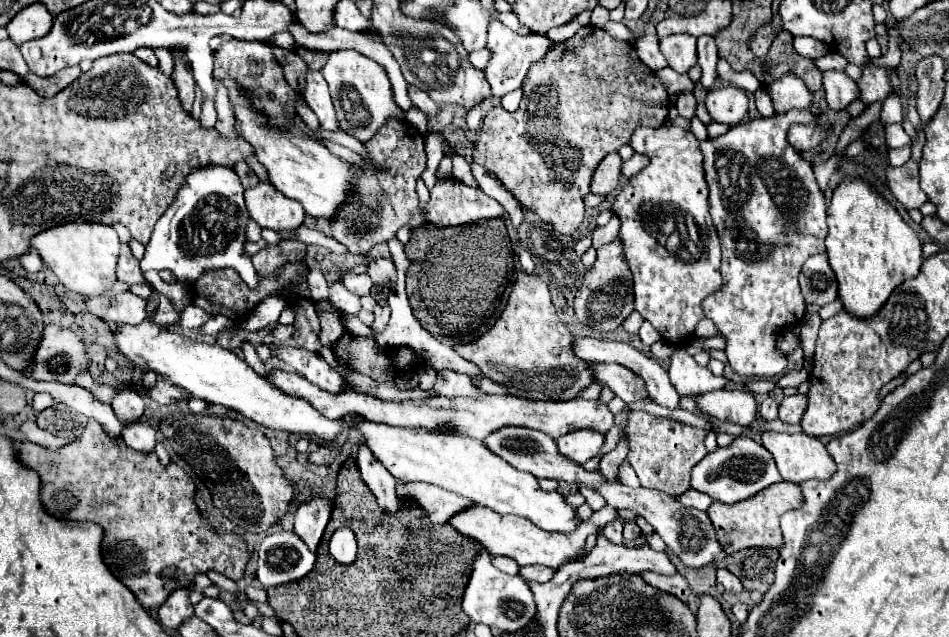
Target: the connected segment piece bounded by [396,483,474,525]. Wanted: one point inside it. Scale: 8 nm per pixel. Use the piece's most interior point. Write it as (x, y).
(439, 504)

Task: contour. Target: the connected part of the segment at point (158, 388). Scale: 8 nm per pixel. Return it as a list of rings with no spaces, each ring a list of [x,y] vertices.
[[[158,379],[158,383],[148,391],[148,395],[160,405],[174,405],[180,403],[182,399],[188,399],[188,393],[184,393],[184,389],[176,389],[172,383],[162,379]]]

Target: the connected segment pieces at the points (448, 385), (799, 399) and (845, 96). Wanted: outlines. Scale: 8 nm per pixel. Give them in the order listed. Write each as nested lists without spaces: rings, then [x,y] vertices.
[[[438,371],[436,381],[428,393],[434,393],[436,397],[482,397],[484,391],[480,391],[464,373],[456,371]]]
[[[792,395],[792,397],[784,397],[784,401],[780,403],[780,419],[784,423],[796,425],[800,423],[802,415],[806,409],[806,395]]]
[[[824,71],[826,101],[832,111],[844,111],[852,101],[858,101],[860,91],[844,71]]]

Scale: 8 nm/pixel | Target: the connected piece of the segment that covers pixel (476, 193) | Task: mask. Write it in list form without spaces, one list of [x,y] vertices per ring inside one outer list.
[[[444,181],[444,183],[436,183],[434,189],[430,191],[430,203],[424,211],[426,221],[438,227],[456,227],[456,225],[464,225],[464,223],[474,223],[474,221],[484,221],[484,219],[496,219],[496,217],[504,217],[508,219],[506,209],[492,197],[484,195],[480,189],[468,187],[460,181]]]

